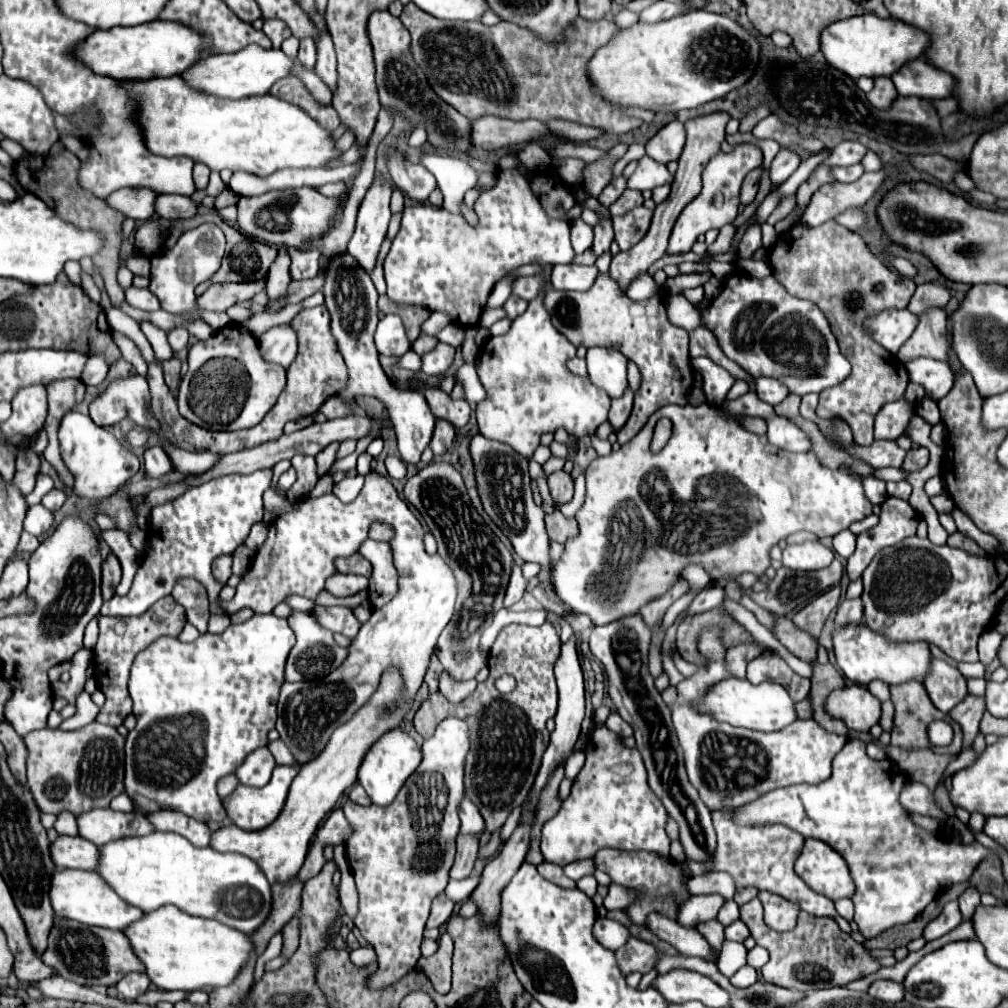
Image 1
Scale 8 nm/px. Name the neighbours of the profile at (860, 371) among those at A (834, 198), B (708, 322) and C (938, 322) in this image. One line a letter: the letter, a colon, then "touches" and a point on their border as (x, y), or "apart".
A: touches (817, 225)
B: touches (829, 326)
C: touches (899, 359)

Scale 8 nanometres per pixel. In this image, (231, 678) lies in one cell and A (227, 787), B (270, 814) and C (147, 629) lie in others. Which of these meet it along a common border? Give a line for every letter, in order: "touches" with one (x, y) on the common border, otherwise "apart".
A: touches (219, 780)
B: touches (225, 809)
C: touches (133, 661)

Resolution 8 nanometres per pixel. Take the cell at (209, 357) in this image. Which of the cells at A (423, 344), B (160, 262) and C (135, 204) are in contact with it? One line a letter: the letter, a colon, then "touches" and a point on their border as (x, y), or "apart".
A: apart
B: touches (223, 327)
C: apart

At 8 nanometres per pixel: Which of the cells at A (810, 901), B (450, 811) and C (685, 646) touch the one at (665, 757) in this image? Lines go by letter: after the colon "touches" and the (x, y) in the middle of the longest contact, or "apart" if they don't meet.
A: touches (715, 842)
B: apart
C: apart

